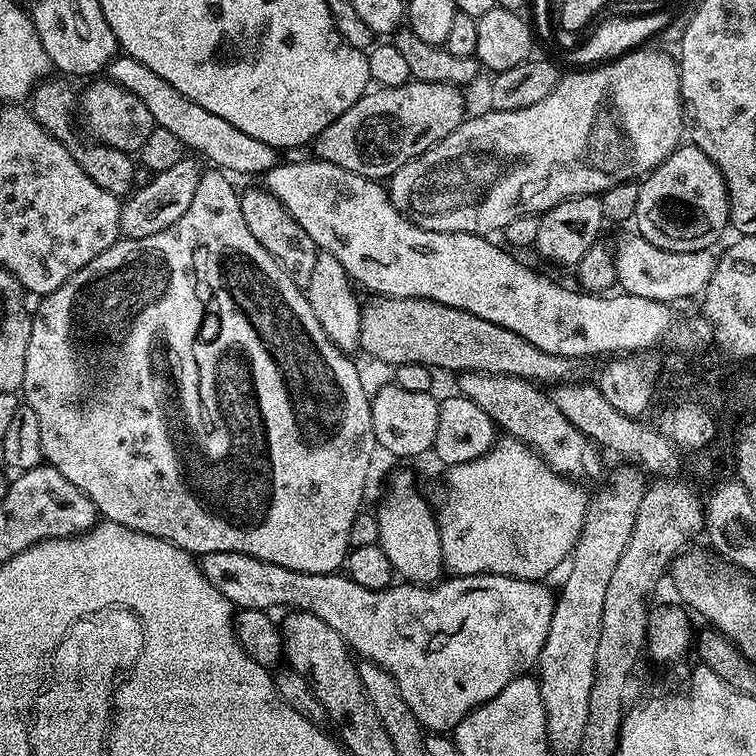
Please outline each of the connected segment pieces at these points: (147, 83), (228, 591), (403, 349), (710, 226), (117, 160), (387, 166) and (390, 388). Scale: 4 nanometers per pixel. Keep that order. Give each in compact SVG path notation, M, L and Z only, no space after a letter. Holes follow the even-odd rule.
M117 54L107 66L106 76L118 86L130 90L130 94L145 103L146 110L150 110L150 118L154 118L157 127L170 130L171 134L175 134L184 144L185 149L191 150L205 161L208 159L213 169L223 170L228 174L237 172L240 176L260 178L265 172L276 167L277 149L270 147L266 142L258 142L258 138L250 138L250 134L238 130L238 126L230 126L226 118L210 114L210 110L198 106L198 102L190 102L186 94L174 90L174 86L170 86L166 78L158 78L158 74L150 70L150 66L142 66L142 62L138 62L134 57Z
M218 550L199 557L198 563L202 574L206 574L206 582L210 582L210 586L214 586L214 590L218 590L218 594L222 594L222 598L226 598L237 609L263 608L273 610L272 608L278 607L279 604L285 604L285 609L313 612L318 618L322 618L322 622L326 622L326 626L330 626L330 630L337 632L348 643L349 649L357 657L364 656L360 658L382 666L382 670L386 670L391 674L394 682L398 682L398 690L402 690L402 698L406 698L406 706L410 706L410 710L414 710L414 718L418 718L420 725L432 734L451 733L475 708L490 702L490 698L502 694L502 690L506 690L506 686L510 686L510 682L514 682L519 676L525 675L531 669L528 667L531 664L533 667L539 661L540 651L544 645L544 635L550 630L550 618L554 614L554 606L556 605L556 596L553 589L551 592L550 589L543 588L545 586L543 583L534 580L519 580L509 576L495 576L494 574L478 574L477 576L449 575L447 578L429 585L396 582L375 592L374 590L366 590L366 586L358 586L358 582L351 580L347 574L333 574L331 572L306 574L298 570L286 570L286 566L274 566L272 562L262 562L250 554L238 554L226 550Z
M376 296L361 307L362 334L360 348L368 351L376 360L395 366L398 364L427 364L433 370L445 368L448 372L485 372L491 376L517 376L530 380L537 386L567 385L573 378L573 361L564 356L546 354L546 350L538 350L538 346L530 346L526 338L518 338L514 330L506 330L506 326L494 326L494 322L486 322L486 318L478 318L474 314L466 314L466 310L458 310L454 306L442 306L442 302L434 302L426 298L394 298L393 296Z
M691 142L681 143L669 154L662 163L660 163L652 172L643 177L639 181L640 189L638 190L638 206L634 217L635 231L642 237L646 238L646 242L654 242L654 246L658 246L662 250L674 250L675 252L706 252L709 251L724 236L724 231L729 231L730 221L728 218L728 187L722 178L722 174L718 170L718 166L714 166L714 162L710 162L710 158L706 158L706 154L702 154L702 150L698 150L696 145Z
M68 78L52 79L41 80L36 89L32 91L30 97L32 116L51 136L58 138L58 142L62 142L68 147L74 162L78 162L78 166L82 166L82 170L86 170L86 174L97 186L102 186L102 190L115 196L127 197L137 187L137 161L129 153L105 144L97 144L81 135L78 131L78 92L77 89L72 89L73 81ZM76 128L78 133L76 133Z
M413 78L407 84L393 88L373 87L365 92L362 98L358 98L358 102L354 102L354 106L346 110L346 114L334 118L334 122L330 122L330 126L326 126L326 130L322 130L322 134L316 137L315 155L321 160L334 162L334 166L342 166L359 176L383 181L394 175L407 160L418 158L423 152L442 142L442 138L458 130L458 126L466 119L464 95L465 93L457 85L424 82Z
M388 382L371 397L372 425L376 443L392 456L420 456L433 451L432 443L438 434L438 410L440 400L432 392L414 394L414 390L402 390L395 382Z

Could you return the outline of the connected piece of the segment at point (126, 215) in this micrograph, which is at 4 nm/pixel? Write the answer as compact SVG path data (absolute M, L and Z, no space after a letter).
M188 154L170 170L155 173L145 184L139 185L121 203L120 206L120 235L129 240L150 238L150 234L159 234L166 226L174 226L182 214L186 214L194 193L198 191L198 182L202 175L201 161L195 155Z

